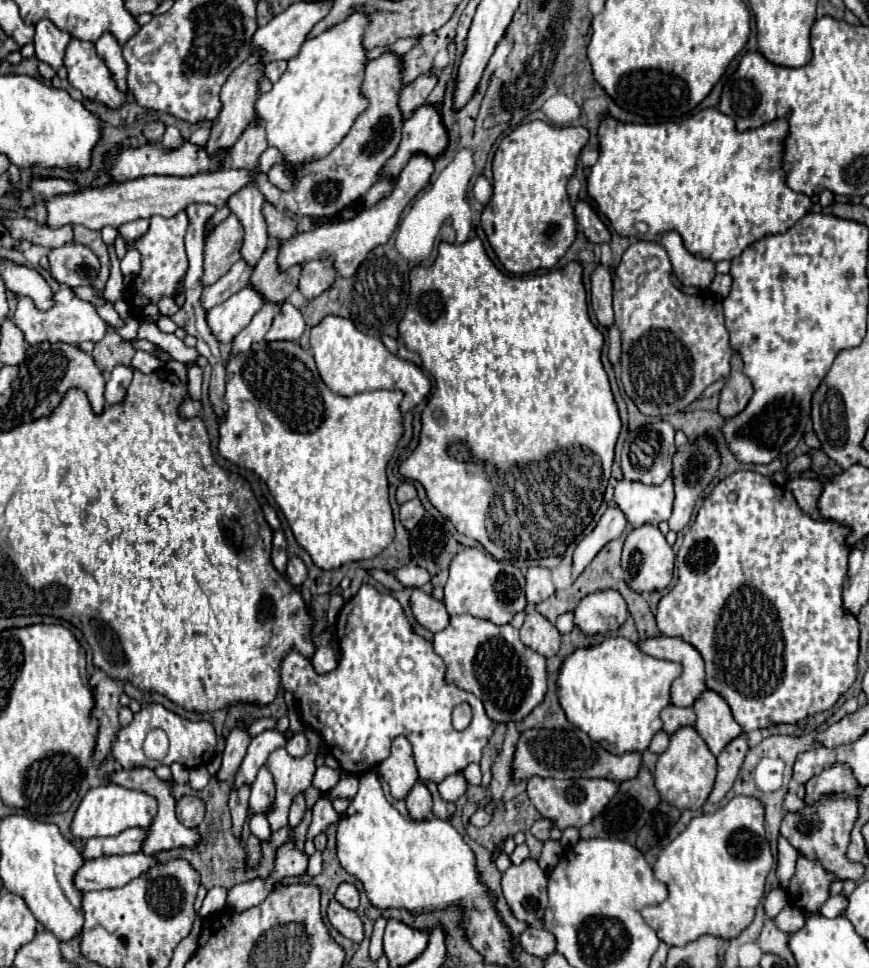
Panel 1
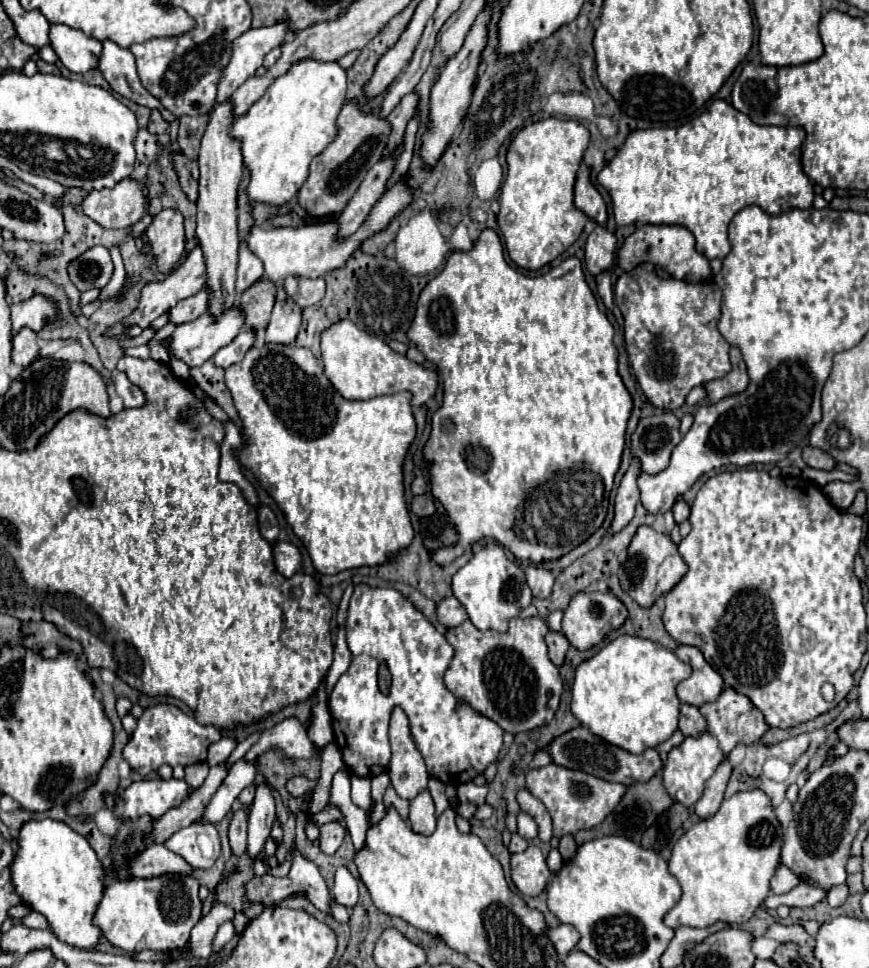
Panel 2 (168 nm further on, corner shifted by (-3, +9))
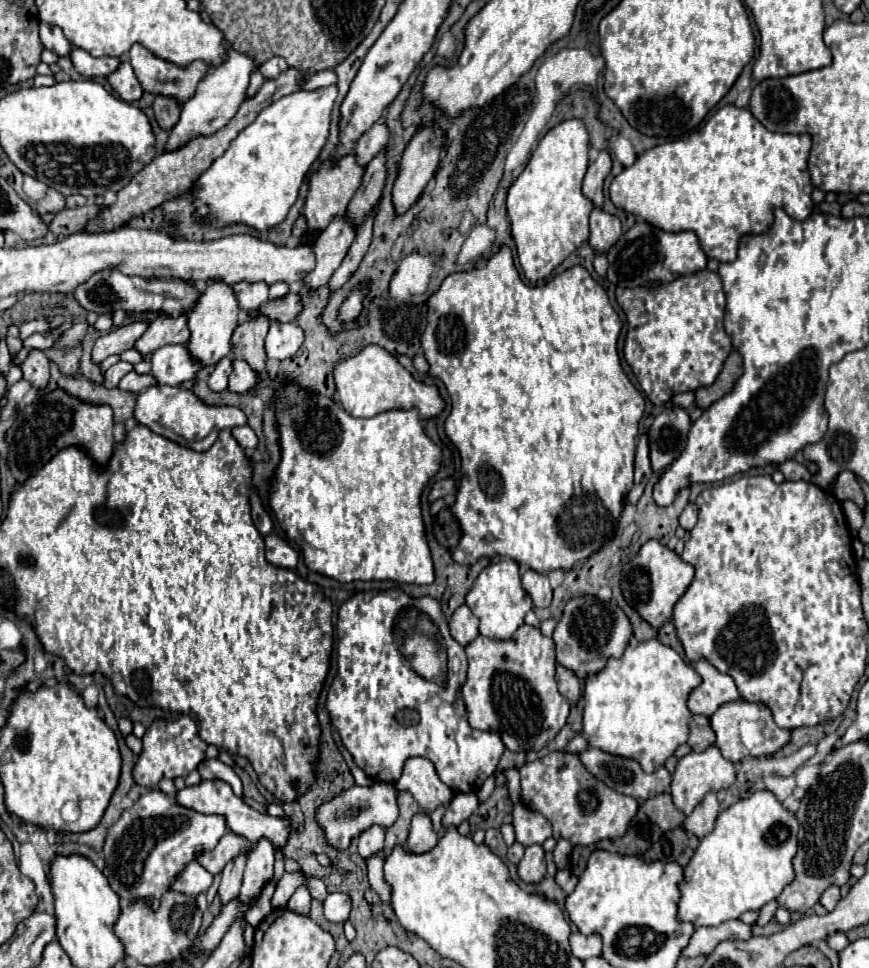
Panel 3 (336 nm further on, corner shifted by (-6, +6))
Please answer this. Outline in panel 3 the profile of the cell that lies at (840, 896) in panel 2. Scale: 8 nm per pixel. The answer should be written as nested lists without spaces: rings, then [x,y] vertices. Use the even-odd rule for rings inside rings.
[[[832,885],[832,887],[828,887],[828,889],[824,891],[824,895],[822,895],[820,903],[822,903],[828,911],[832,911],[840,899],[842,899],[842,897],[840,897],[840,889],[838,889],[836,885]]]

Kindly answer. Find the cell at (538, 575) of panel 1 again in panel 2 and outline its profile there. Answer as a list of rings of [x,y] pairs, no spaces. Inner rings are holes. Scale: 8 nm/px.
[[[531,564],[525,570],[525,576],[527,576],[527,584],[529,584],[535,598],[547,598],[551,594],[551,588],[555,584],[555,576],[549,570]]]

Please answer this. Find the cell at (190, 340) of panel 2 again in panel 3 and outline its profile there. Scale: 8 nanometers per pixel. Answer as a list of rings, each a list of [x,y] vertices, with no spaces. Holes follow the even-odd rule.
[[[164,345],[152,353],[152,375],[158,385],[180,385],[188,379],[196,379],[202,365],[194,365],[194,357],[182,345]]]

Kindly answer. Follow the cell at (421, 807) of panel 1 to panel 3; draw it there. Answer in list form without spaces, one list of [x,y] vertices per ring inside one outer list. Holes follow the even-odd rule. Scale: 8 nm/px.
[[[426,813],[414,815],[410,835],[408,835],[408,841],[406,841],[406,849],[412,851],[412,853],[426,853],[436,843],[438,843],[438,833],[432,827],[430,815],[426,815]]]

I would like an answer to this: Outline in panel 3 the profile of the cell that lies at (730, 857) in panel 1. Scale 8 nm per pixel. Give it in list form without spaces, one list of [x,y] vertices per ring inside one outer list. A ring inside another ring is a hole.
[[[756,791],[724,809],[716,819],[714,831],[700,839],[690,863],[684,867],[684,879],[680,881],[682,899],[678,903],[678,921],[688,921],[696,927],[710,927],[730,919],[740,919],[746,911],[760,911],[794,879],[792,857],[796,855],[798,845],[796,835],[798,821],[794,813],[786,811],[770,791]]]

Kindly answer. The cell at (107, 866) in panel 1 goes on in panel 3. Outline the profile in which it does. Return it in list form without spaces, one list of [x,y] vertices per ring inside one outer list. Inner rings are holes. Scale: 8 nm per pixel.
[[[190,861],[190,865],[186,865],[186,869],[174,879],[172,889],[186,895],[198,895],[210,887],[212,879],[214,877],[198,861]]]

